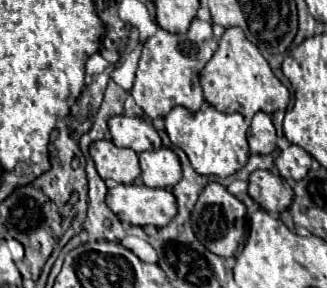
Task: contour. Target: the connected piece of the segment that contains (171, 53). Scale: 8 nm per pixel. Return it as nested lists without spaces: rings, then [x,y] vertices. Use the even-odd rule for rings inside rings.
[[[192,20],[186,34],[170,34],[162,28],[144,42],[144,50],[138,62],[136,80],[130,90],[134,102],[148,118],[164,118],[174,106],[184,106],[198,112],[204,96],[200,86],[200,70],[208,64],[218,48],[218,40],[212,34],[212,22]]]

